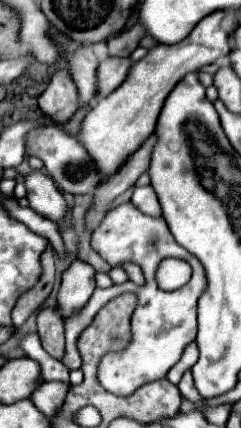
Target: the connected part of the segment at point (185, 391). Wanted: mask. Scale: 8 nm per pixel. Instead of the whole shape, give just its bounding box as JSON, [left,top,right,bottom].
[179,372,201,408]

